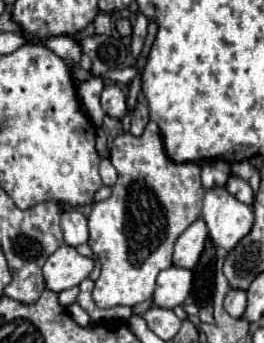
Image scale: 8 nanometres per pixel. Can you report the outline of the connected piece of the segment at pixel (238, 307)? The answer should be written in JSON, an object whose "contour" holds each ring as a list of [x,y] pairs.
{"contour":[[[229,288],[227,296],[225,296],[225,310],[239,318],[241,314],[245,314],[245,308],[247,308],[247,290],[243,288]]]}

